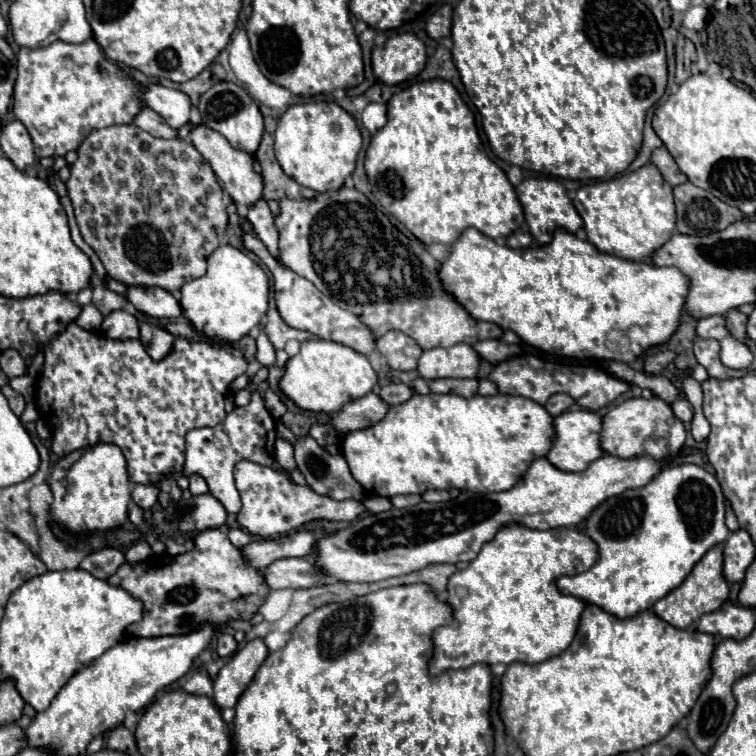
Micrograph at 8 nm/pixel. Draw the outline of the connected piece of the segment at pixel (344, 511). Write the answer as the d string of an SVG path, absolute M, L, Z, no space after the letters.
M240 460L234 468L236 488L242 498L242 510L236 522L256 538L272 538L302 528L312 520L354 520L364 512L358 500L328 500L328 496L316 496L308 486L298 486L284 470L274 470L250 460Z

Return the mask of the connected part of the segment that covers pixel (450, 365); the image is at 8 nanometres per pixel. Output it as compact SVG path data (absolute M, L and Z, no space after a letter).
M468 344L424 350L418 360L418 372L426 380L434 378L476 378L480 356Z

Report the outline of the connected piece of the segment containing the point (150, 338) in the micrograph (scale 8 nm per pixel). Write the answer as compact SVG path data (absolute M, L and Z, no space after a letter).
M140 322L140 342L152 360L164 360L174 348L176 336L162 322Z

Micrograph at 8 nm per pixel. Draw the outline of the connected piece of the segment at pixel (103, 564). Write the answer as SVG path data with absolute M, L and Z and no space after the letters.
M104 548L102 552L96 552L96 554L88 554L82 562L80 562L80 568L90 572L92 576L100 578L100 580L106 580L108 576L112 576L118 566L124 562L124 552L120 550L114 550L114 548Z

